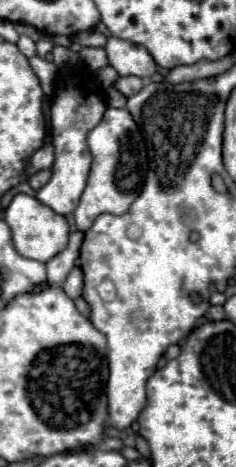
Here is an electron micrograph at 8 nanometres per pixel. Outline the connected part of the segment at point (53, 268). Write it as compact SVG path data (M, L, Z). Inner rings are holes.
M74 231L74 233L70 235L68 247L46 263L48 283L50 283L50 285L62 285L62 283L66 281L68 273L70 273L70 271L74 269L74 265L76 265L78 251L80 251L80 245L82 245L82 237L84 237L82 231Z

